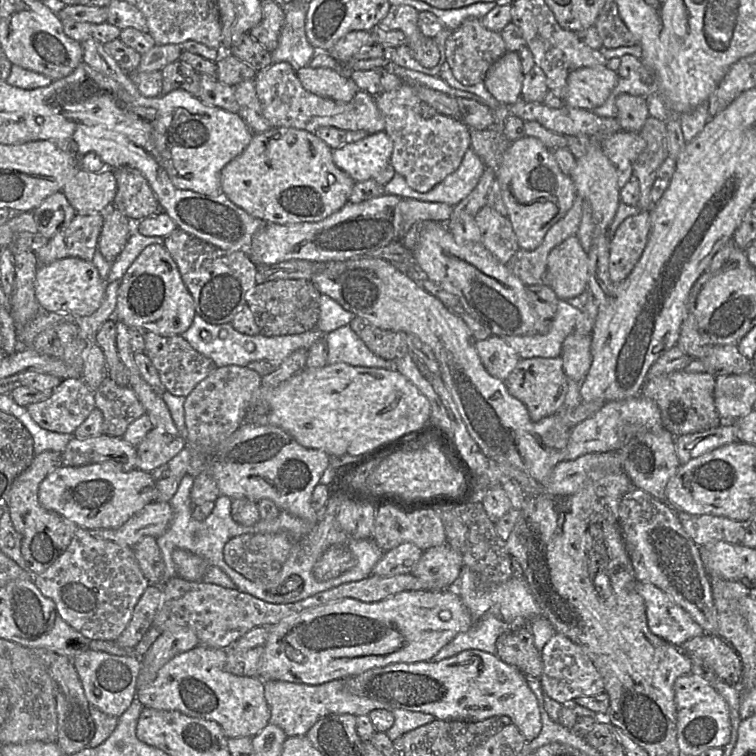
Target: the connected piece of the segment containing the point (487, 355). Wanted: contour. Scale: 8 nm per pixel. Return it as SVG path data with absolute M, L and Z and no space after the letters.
M491 336L474 343L487 372L499 380L506 380L520 360L517 352L501 337Z

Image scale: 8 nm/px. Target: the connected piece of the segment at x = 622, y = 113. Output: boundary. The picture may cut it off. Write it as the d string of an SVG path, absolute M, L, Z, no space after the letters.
M623 93L616 100L617 120L622 131L640 133L649 117L646 97Z

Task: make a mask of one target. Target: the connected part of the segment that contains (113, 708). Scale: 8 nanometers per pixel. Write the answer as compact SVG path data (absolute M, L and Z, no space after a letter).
M90 649L76 655L71 661L90 705L117 718L129 708L136 697L141 658L134 655L117 656Z

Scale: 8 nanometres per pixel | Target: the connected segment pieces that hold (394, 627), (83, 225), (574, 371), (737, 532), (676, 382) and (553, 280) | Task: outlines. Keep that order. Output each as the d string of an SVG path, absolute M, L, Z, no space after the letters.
M449 589L442 591L403 591L386 599L372 603L362 602L353 598L339 599L286 617L272 626L262 626L268 627L269 630L268 639L261 658L259 678L262 678L264 681L284 681L318 685L337 679L347 679L370 669L385 667L394 663L429 662L429 660L455 636L470 629L472 624L472 618L467 607L464 605L459 595L455 591Z
M77 213L70 225L33 253L39 265L76 257L92 262L104 222L103 213Z
M571 333L562 344L560 358L568 378L564 408L572 408L582 401L579 389L592 363L591 340L591 333L585 335Z
M678 514L684 530L699 547L719 541L741 544L746 528L752 524L721 516Z
M683 370L647 379L640 395L652 399L659 407L665 429L675 437L703 432L720 425L714 402L716 376L709 373L688 373Z
M576 236L555 246L548 255L544 285L550 287L558 299L568 300L587 290L588 254Z

